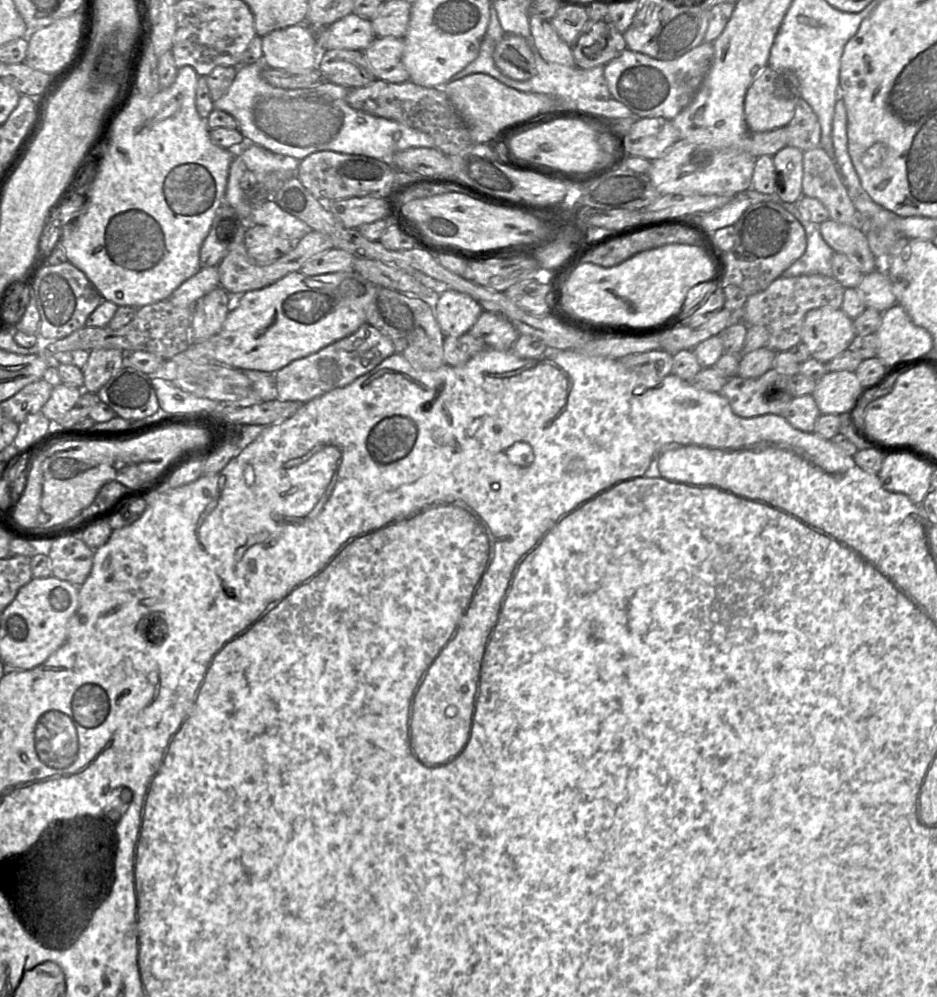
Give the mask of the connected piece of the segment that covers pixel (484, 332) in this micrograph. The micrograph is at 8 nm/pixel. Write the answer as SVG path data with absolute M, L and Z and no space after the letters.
M486 311L481 313L468 333L481 339L488 348L496 350L512 350L519 337L519 332L507 319Z

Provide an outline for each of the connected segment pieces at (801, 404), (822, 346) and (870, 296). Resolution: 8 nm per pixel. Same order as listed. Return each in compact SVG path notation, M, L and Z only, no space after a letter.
M812 395L793 397L787 408L780 414L794 428L814 433L814 426L821 415Z
M823 306L811 309L805 315L801 331L801 341L808 348L811 358L826 364L846 351L856 335L853 319L842 311L841 308L836 309Z
M875 270L864 274L857 289L866 308L874 308L883 313L898 303L893 282L886 271Z

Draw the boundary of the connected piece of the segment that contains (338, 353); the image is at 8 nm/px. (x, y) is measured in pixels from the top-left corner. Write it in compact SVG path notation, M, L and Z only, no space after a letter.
M364 323L353 334L314 354L295 360L276 372L274 380L277 399L284 402L308 403L328 392L349 385L395 353L394 344L388 336L372 325Z

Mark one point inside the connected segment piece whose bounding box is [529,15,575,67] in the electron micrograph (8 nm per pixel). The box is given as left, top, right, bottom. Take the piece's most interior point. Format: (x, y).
(551, 47)

